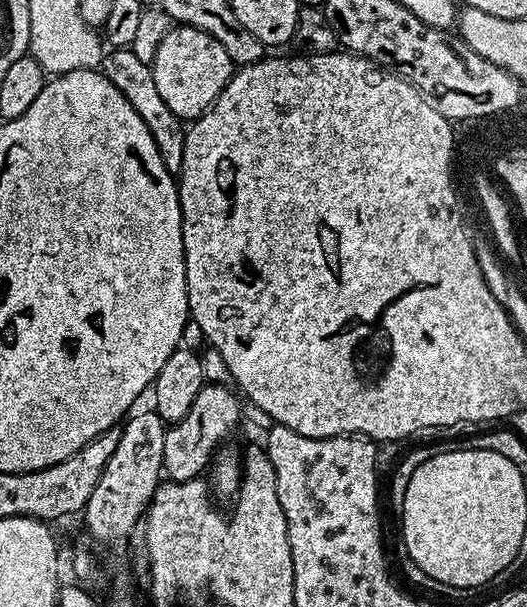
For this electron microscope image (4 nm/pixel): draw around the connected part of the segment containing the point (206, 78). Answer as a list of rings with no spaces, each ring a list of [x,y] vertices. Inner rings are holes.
[[[185,26],[171,27],[164,34],[152,67],[160,98],[184,122],[193,122],[205,114],[236,71],[236,65],[228,58],[228,50],[212,34]]]

